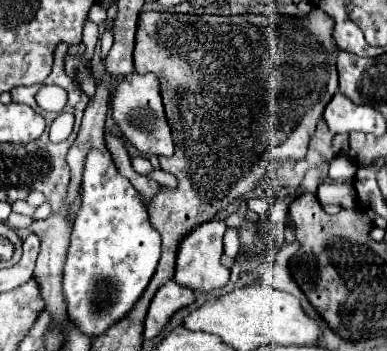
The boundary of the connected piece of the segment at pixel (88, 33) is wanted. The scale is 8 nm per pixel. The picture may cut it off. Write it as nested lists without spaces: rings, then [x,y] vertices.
[[[86,19],[86,23],[84,23],[82,41],[84,41],[84,45],[86,45],[84,55],[88,55],[88,59],[92,59],[94,47],[96,47],[96,41],[98,41],[98,27],[96,27],[96,23],[92,23],[90,19]]]

